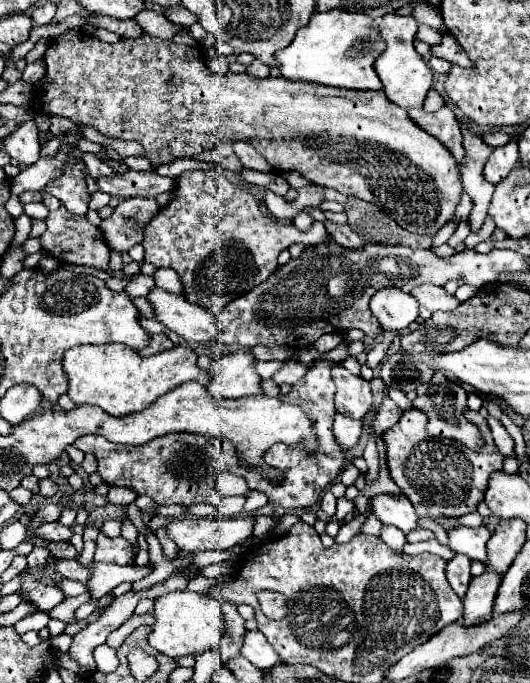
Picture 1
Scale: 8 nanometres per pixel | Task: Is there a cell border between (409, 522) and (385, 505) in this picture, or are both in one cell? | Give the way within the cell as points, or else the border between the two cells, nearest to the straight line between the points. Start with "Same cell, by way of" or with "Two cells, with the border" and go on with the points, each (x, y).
Same cell, by way of (397, 512)

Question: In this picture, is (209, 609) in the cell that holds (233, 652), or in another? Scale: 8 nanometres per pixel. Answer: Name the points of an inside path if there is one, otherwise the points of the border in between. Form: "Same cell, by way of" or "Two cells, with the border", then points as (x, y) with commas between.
Two cells, with the border (216, 597), (216, 599), (219, 601), (219, 604), (221, 605), (222, 615), (225, 619), (226, 624), (226, 632), (224, 637), (221, 638), (220, 645)

